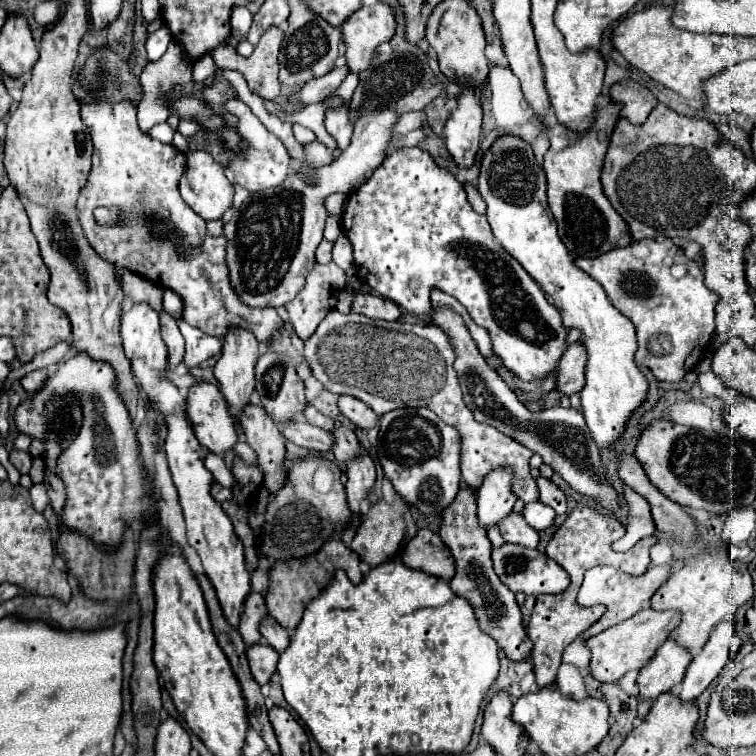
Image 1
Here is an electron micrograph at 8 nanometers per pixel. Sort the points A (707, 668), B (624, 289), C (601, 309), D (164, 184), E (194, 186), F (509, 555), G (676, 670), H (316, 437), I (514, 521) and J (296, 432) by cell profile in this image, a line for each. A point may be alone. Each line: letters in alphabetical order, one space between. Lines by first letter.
A
B
C
D
E
F
G
H J
I

